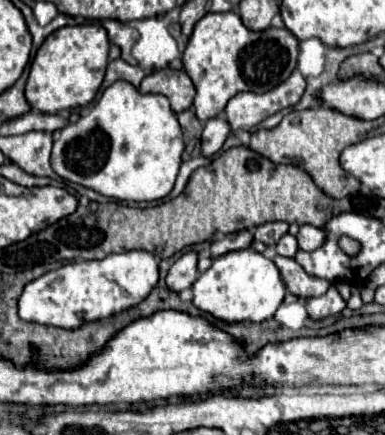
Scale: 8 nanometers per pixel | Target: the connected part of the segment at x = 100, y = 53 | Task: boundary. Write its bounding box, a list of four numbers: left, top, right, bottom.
[26,25,108,115]

